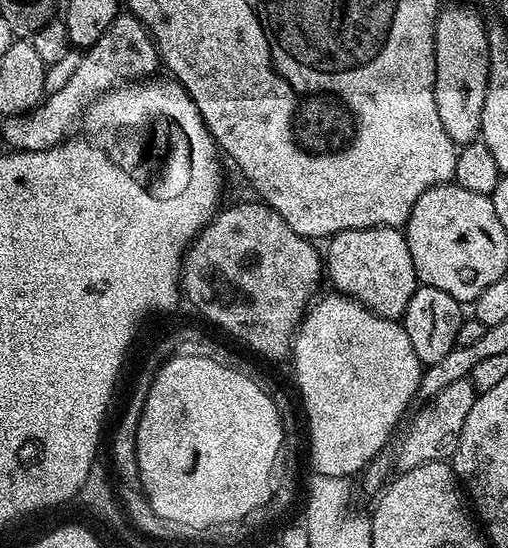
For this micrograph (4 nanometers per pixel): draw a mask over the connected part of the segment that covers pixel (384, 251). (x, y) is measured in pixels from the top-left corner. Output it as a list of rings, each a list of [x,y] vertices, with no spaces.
[[[398,227],[341,229],[324,249],[324,273],[337,292],[359,301],[365,309],[391,319],[401,318],[420,284],[406,234]]]

